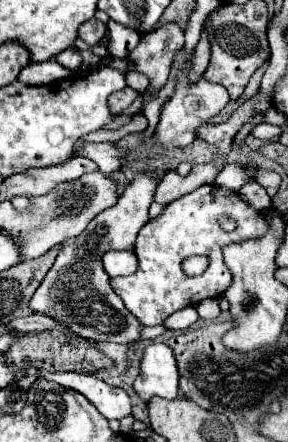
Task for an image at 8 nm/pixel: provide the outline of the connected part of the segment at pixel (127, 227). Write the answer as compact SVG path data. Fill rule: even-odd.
M137 173L133 183L119 196L117 205L99 213L77 239L63 245L53 267L29 301L29 307L35 313L45 313L59 319L79 337L89 341L113 341L129 345L141 339L143 325L113 293L109 275L99 271L99 257L109 249L133 249L139 229L149 221L149 205L153 203L159 181L159 177Z

